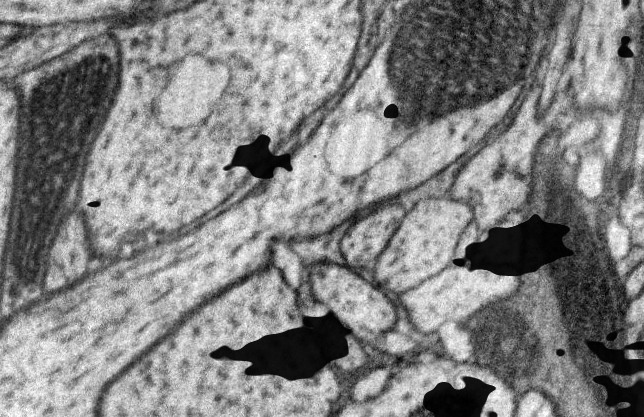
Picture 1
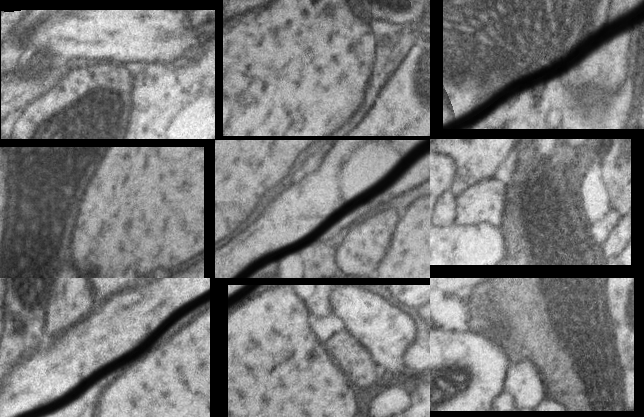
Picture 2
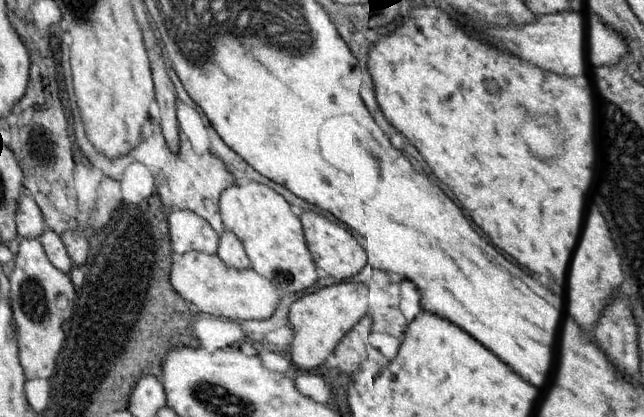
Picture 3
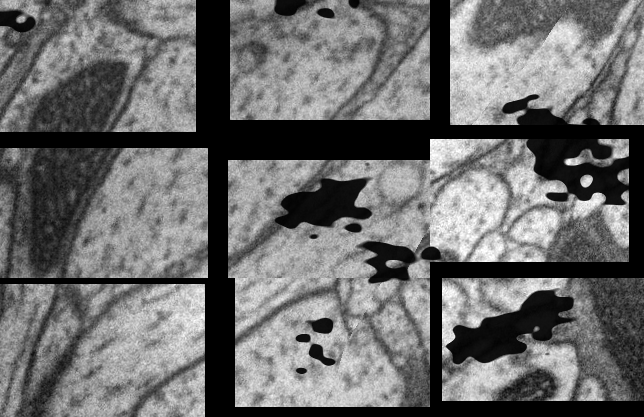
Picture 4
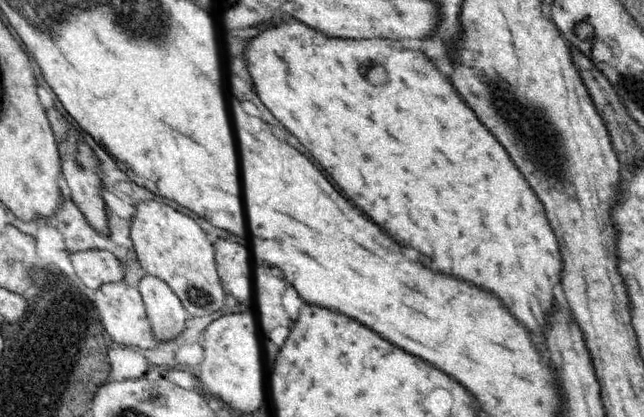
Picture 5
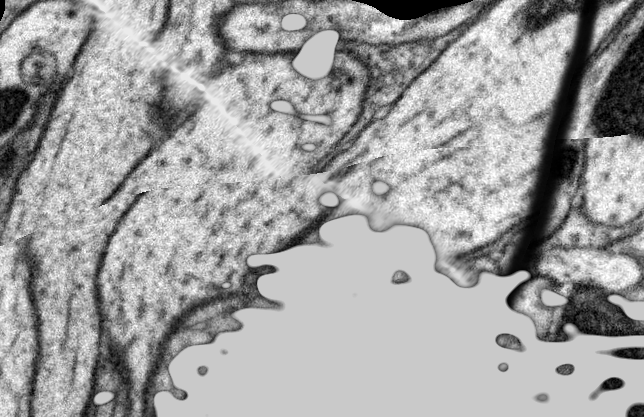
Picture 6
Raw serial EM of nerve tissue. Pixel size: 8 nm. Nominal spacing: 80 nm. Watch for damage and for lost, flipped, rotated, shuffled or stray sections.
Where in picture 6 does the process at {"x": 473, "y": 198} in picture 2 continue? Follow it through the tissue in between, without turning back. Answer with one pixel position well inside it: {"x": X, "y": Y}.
{"x": 591, "y": 268}

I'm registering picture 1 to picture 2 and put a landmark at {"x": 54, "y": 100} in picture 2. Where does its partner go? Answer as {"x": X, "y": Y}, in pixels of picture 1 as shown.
{"x": 46, "y": 68}

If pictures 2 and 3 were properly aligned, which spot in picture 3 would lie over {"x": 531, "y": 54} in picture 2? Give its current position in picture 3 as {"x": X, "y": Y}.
{"x": 208, "y": 50}

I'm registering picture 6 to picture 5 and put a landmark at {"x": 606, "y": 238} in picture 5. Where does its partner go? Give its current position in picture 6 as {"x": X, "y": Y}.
{"x": 60, "y": 246}

